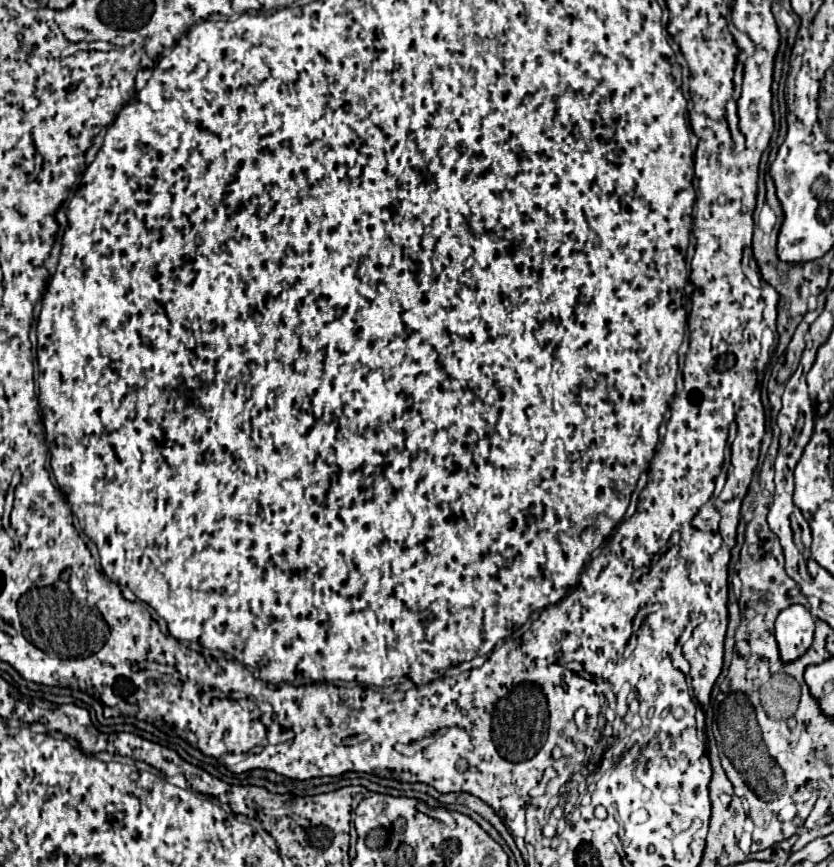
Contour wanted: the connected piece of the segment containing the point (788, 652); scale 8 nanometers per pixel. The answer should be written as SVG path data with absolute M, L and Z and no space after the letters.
M792 605L784 609L776 619L776 641L780 649L782 663L792 663L800 659L814 637L814 617L802 605Z

